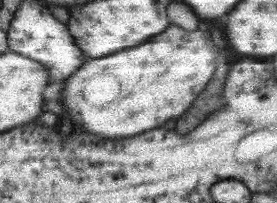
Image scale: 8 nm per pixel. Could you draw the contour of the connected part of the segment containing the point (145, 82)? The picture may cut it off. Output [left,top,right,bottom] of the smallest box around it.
[64,26,216,138]

